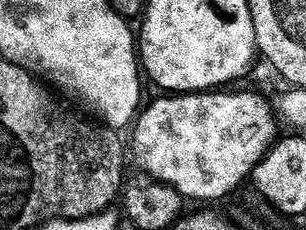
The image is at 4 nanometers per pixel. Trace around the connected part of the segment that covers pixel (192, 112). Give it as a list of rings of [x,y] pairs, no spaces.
[[[198,92],[196,94],[173,94],[172,96],[161,96],[158,102],[153,102],[144,107],[140,111],[139,117],[136,119],[135,127],[137,131],[133,134],[133,154],[137,157],[137,162],[142,166],[140,168],[152,181],[161,182],[172,189],[178,191],[185,200],[194,198],[197,202],[205,202],[201,204],[213,204],[216,198],[225,198],[241,181],[248,179],[252,175],[253,167],[256,166],[257,160],[265,155],[266,150],[269,149],[270,139],[257,138],[257,122],[253,118],[249,118],[249,106],[257,108],[260,104],[262,95],[256,94],[225,94],[229,92]]]

